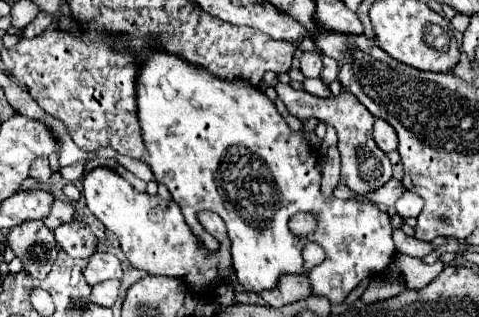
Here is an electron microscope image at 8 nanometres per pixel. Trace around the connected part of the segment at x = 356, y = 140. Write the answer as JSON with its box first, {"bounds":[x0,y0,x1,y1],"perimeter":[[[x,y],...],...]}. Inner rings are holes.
{"bounds":[275,82,392,195],"perimeter":[[[278,82],[275,86],[278,97],[283,101],[290,115],[294,117],[318,117],[322,123],[332,125],[338,133],[338,151],[342,157],[342,173],[340,173],[340,183],[350,187],[352,191],[364,195],[370,193],[378,187],[382,187],[390,177],[392,177],[392,165],[386,153],[374,143],[372,137],[372,127],[374,127],[374,115],[366,113],[364,105],[358,105],[350,93],[342,89],[338,97],[316,97],[310,95],[308,91],[296,91],[289,84]],[[290,97],[290,99],[288,99]],[[332,119],[332,121],[330,121]]]}

